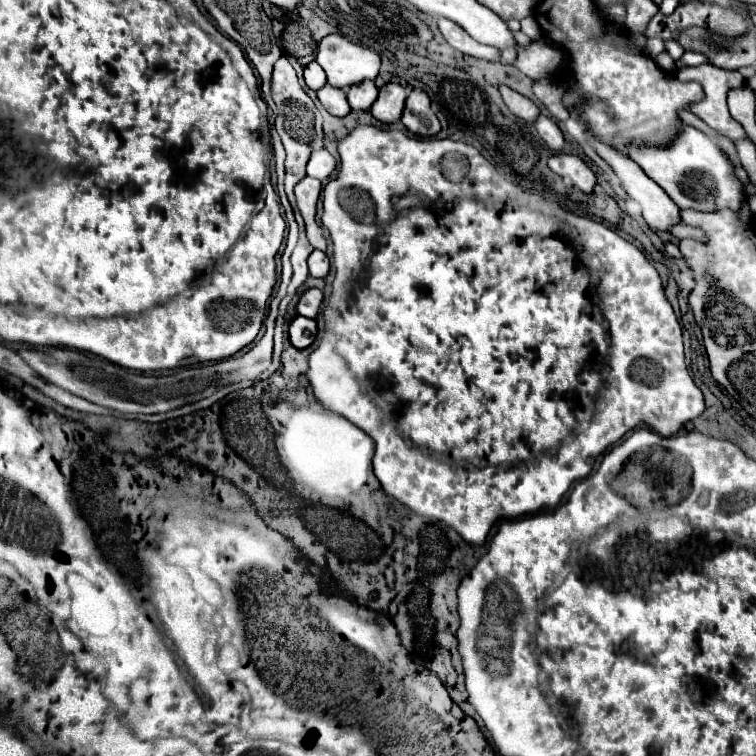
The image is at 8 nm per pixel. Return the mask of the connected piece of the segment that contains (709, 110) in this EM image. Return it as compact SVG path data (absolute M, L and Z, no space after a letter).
M703 63L699 67L683 67L677 71L677 79L679 81L697 81L701 87L703 87L703 93L705 97L699 101L699 103L693 103L691 105L691 111L703 119L711 129L715 129L719 135L723 137L729 137L731 141L739 141L739 139L749 139L745 129L729 115L729 109L727 109L727 93L731 89L737 89L737 87L745 87L745 77L739 73L739 71L727 71L727 69L719 69L715 65L709 65L709 63Z

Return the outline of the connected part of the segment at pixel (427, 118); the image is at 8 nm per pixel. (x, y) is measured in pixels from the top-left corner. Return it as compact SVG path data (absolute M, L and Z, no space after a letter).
M413 89L405 101L401 117L403 125L421 137L433 137L439 133L439 119L431 111L431 99L423 89Z

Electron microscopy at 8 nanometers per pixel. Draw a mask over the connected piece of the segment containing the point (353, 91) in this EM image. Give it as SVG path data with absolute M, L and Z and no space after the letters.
M361 81L357 85L351 85L347 91L347 101L351 109L369 109L377 99L377 87L373 81Z

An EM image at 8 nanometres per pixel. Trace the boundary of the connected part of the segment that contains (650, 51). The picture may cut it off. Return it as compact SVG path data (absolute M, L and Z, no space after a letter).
M648 38L645 47L645 53L651 57L655 58L658 54L665 50L664 41L659 38Z

